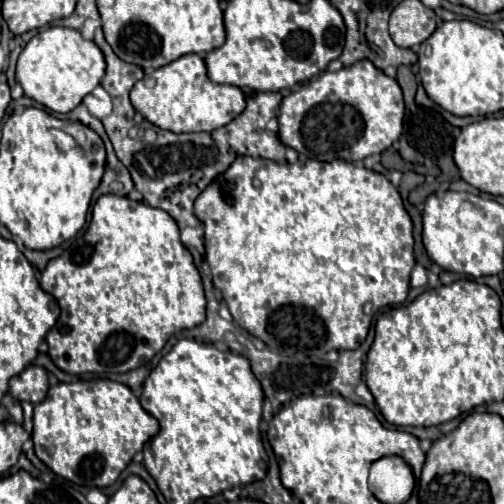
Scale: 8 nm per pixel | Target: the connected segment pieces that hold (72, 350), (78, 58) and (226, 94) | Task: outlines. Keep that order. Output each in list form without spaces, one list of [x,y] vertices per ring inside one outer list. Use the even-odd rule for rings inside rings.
[[[105,194],[97,200],[97,204],[93,206],[93,216],[91,216],[91,222],[89,222],[89,228],[87,232],[83,234],[83,240],[79,242],[81,244],[81,250],[85,252],[63,252],[59,258],[53,258],[47,268],[43,270],[43,276],[41,276],[41,288],[49,294],[55,296],[55,300],[59,302],[59,308],[61,308],[61,316],[55,324],[55,328],[51,328],[51,332],[47,334],[47,344],[49,344],[49,356],[51,360],[63,370],[63,372],[69,372],[69,374],[83,374],[83,372],[129,372],[129,370],[135,370],[143,364],[147,364],[157,352],[161,352],[161,348],[165,346],[165,342],[177,332],[177,330],[183,330],[183,328],[193,328],[197,324],[201,324],[205,320],[205,294],[203,294],[203,282],[201,282],[201,276],[195,268],[195,262],[193,262],[193,256],[191,252],[183,246],[181,238],[179,238],[179,228],[175,224],[175,220],[171,220],[171,216],[159,208],[151,208],[149,204],[145,202],[133,202],[129,200],[127,196],[115,196],[115,194]]]
[[[49,26],[35,34],[17,60],[17,82],[25,96],[47,106],[53,112],[67,114],[101,84],[105,76],[105,56],[93,40],[85,40],[77,30]]]
[[[187,54],[171,64],[157,68],[151,80],[139,80],[131,90],[131,102],[137,112],[151,124],[181,134],[181,132],[211,132],[229,124],[245,110],[245,96],[241,88],[229,84],[215,84],[207,78],[205,62],[199,54]]]

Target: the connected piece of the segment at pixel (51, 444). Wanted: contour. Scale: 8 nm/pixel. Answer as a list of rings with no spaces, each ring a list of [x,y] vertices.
[[[93,378],[55,384],[47,398],[35,406],[35,454],[57,474],[75,484],[105,488],[127,468],[131,458],[159,432],[159,422],[147,414],[125,384]]]

